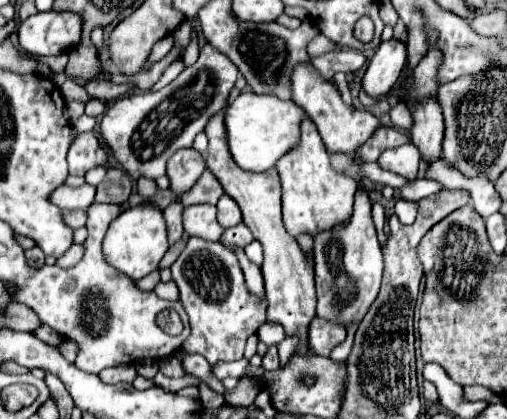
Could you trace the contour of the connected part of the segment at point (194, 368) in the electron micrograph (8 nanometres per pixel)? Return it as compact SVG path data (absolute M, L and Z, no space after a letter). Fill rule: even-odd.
M187 353L187 355L181 357L181 365L183 365L185 373L191 373L191 375L199 377L199 379L205 381L213 391L225 393L221 381L217 381L215 377L211 377L211 373L209 373L209 363L207 363L205 357L201 357L201 355L189 355L189 353Z

